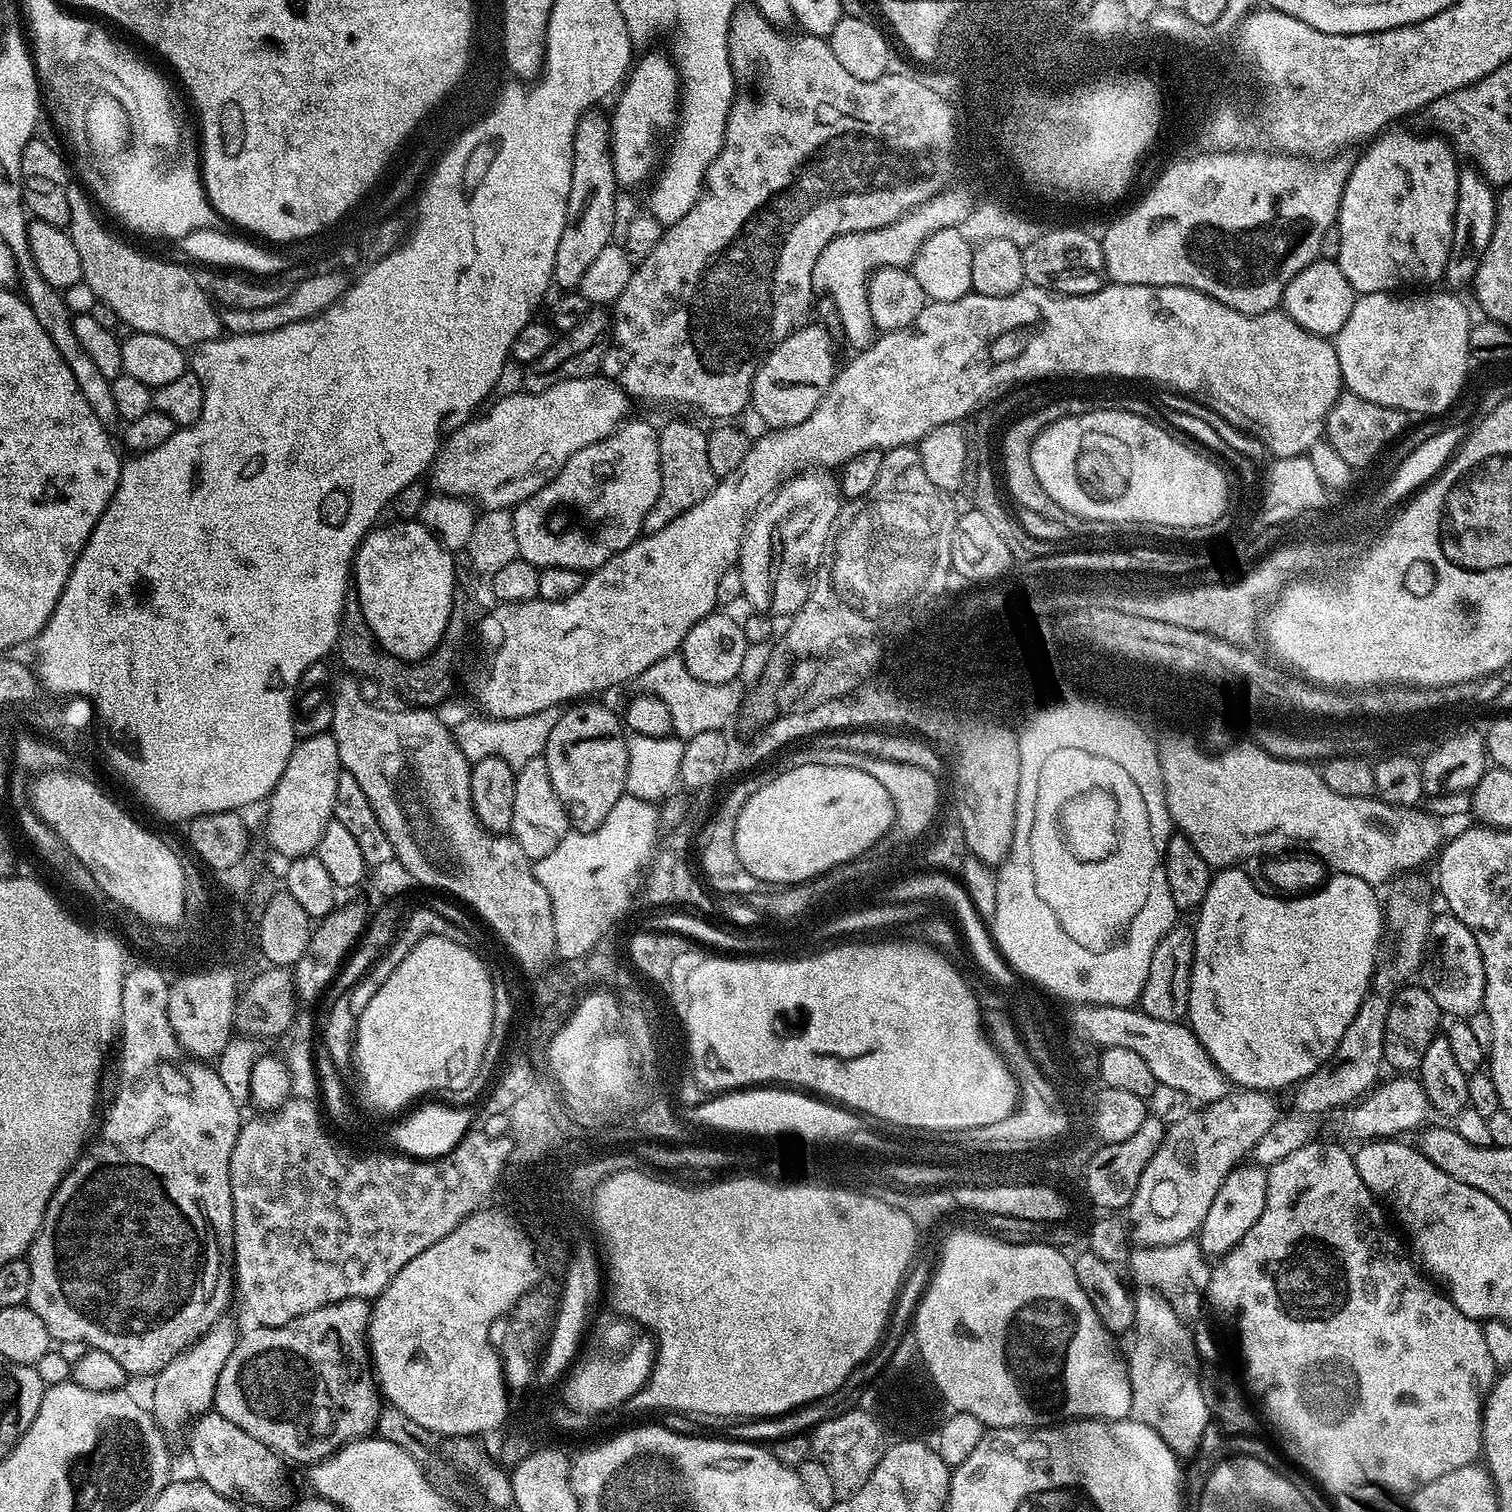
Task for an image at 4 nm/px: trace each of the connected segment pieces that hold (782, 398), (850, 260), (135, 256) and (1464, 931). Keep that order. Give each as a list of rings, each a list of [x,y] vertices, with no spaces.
[[[805,323],[791,332],[760,364],[752,383],[751,411],[756,411],[768,423],[769,429],[798,426],[822,402],[836,377],[836,348],[832,345],[833,333],[823,323]]]
[[[952,186],[945,188],[934,198],[902,214],[902,218],[890,222],[890,226],[834,237],[818,256],[818,262],[814,262],[814,277],[818,278],[819,283],[820,280],[824,283],[825,293],[837,298],[840,328],[842,332],[845,332],[852,349],[863,350],[874,339],[874,325],[866,292],[869,276],[882,267],[907,269],[912,259],[918,254],[922,242],[926,242],[930,234],[938,234],[938,230],[955,228],[956,222],[965,215],[965,212],[968,212],[969,199],[966,191],[955,192],[954,189],[955,187]]]
[[[76,186],[69,187],[68,205],[68,237],[78,249],[78,258],[82,262],[82,274],[84,275],[83,287],[88,287],[96,295],[95,299],[101,304],[110,306],[114,310],[117,321],[125,324],[132,332],[145,332],[146,334],[158,334],[158,338],[167,338],[179,348],[185,350],[195,349],[197,344],[216,340],[222,334],[220,312],[207,292],[198,283],[198,276],[191,272],[184,264],[175,264],[172,260],[159,260],[156,256],[147,256],[136,248],[131,248],[124,240],[111,236],[104,229],[104,224],[92,213],[92,204],[82,189]]]
[[[1451,914],[1437,915],[1428,931],[1428,946],[1418,973],[1419,983],[1438,1002],[1441,1013],[1452,1018],[1467,1018],[1481,1011],[1486,990],[1486,970],[1474,934]]]

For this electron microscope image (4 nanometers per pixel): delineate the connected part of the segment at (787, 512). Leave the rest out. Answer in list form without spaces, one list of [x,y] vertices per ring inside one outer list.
[[[809,470],[784,481],[766,503],[751,517],[744,541],[740,547],[738,569],[744,587],[743,599],[753,604],[757,613],[765,613],[772,618],[791,617],[797,610],[809,603],[808,592],[813,591],[813,580],[820,561],[824,559],[824,549],[828,546],[828,535],[840,513],[842,495],[840,481],[831,471]]]

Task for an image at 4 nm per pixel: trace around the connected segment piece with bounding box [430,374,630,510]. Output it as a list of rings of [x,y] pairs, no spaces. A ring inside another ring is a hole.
[[[597,374],[594,376],[587,376],[586,378],[563,380],[554,386],[550,386],[544,392],[526,392],[521,390],[514,393],[512,396],[499,398],[495,403],[496,405],[494,405],[485,416],[477,415],[460,427],[457,432],[453,432],[451,436],[445,439],[444,443],[440,446],[440,453],[436,455],[436,460],[433,462],[430,469],[430,477],[432,476],[430,484],[437,493],[445,496],[463,496],[465,498],[471,498],[484,510],[511,510],[526,498],[533,496],[538,490],[542,490],[542,486],[549,484],[562,470],[562,466],[566,466],[566,462],[569,458],[574,454],[578,454],[578,450],[582,450],[586,446],[590,446],[594,442],[606,438],[611,432],[616,431],[621,424],[625,423],[626,417],[629,415],[627,412],[628,404],[630,405],[630,398],[613,382],[613,380],[609,380],[608,377],[603,374]]]

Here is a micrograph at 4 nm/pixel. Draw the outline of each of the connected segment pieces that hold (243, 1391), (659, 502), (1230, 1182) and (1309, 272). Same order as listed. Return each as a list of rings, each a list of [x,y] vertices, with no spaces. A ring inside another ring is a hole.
[[[346,1298],[310,1314],[302,1314],[277,1328],[252,1326],[237,1339],[222,1374],[218,1374],[214,1411],[234,1426],[246,1430],[250,1438],[258,1438],[266,1447],[289,1461],[311,1466],[332,1456],[352,1440],[363,1440],[376,1432],[382,1397],[372,1375],[368,1354],[368,1323],[372,1304],[362,1298]]]
[[[672,420],[663,429],[659,429],[660,437],[660,493],[650,506],[650,514],[644,519],[644,532],[657,532],[662,526],[670,526],[678,514],[686,514],[716,484],[717,477],[714,470],[710,470],[710,461],[706,455],[706,438],[708,432],[688,420]]]
[[[1260,1166],[1244,1167],[1233,1168],[1232,1173],[1222,1182],[1222,1186],[1218,1186],[1218,1194],[1214,1194],[1214,1203],[1210,1205],[1206,1218],[1202,1218],[1198,1243],[1205,1257],[1222,1257],[1231,1248],[1238,1246],[1238,1242],[1246,1238],[1246,1230],[1250,1230],[1250,1226],[1254,1226],[1254,1222],[1262,1218],[1262,1210],[1266,1210],[1267,1171]]]
[[[1317,258],[1313,264],[1306,266],[1306,270],[1290,278],[1284,291],[1282,310],[1310,334],[1335,338],[1338,330],[1346,326],[1346,318],[1350,318],[1350,310],[1354,310],[1357,295],[1335,260]]]

